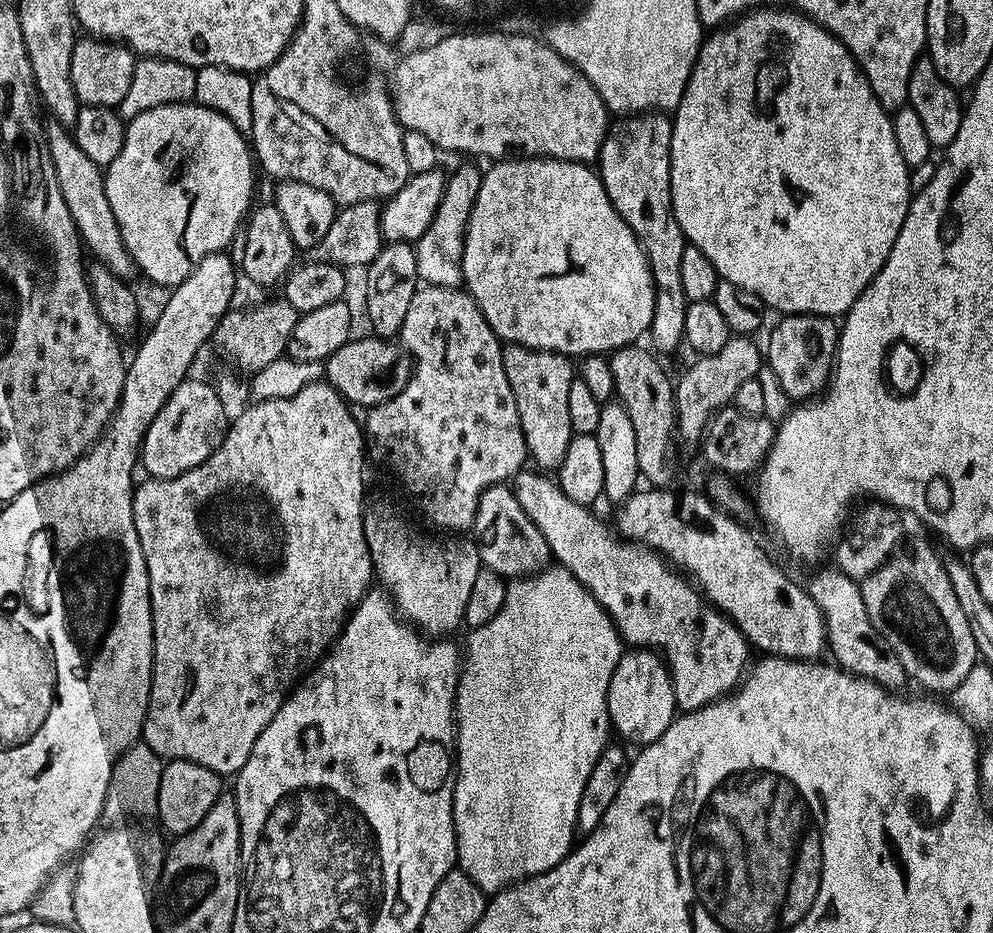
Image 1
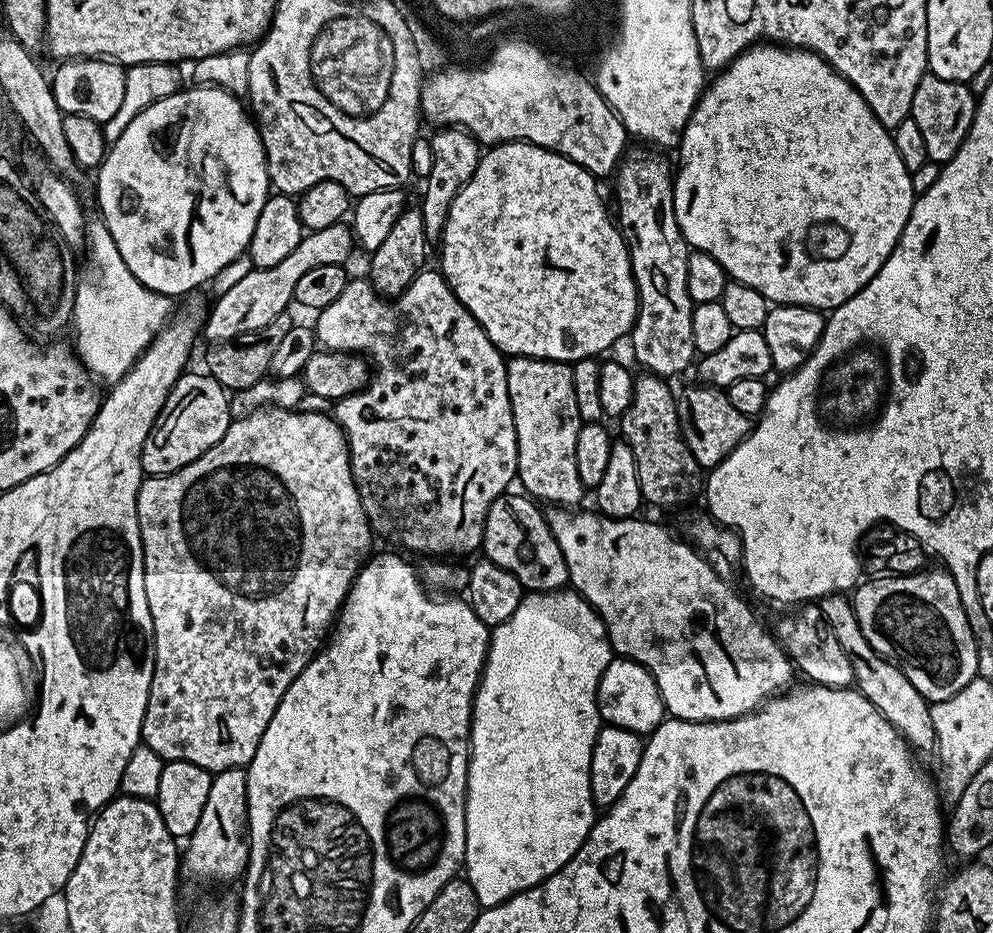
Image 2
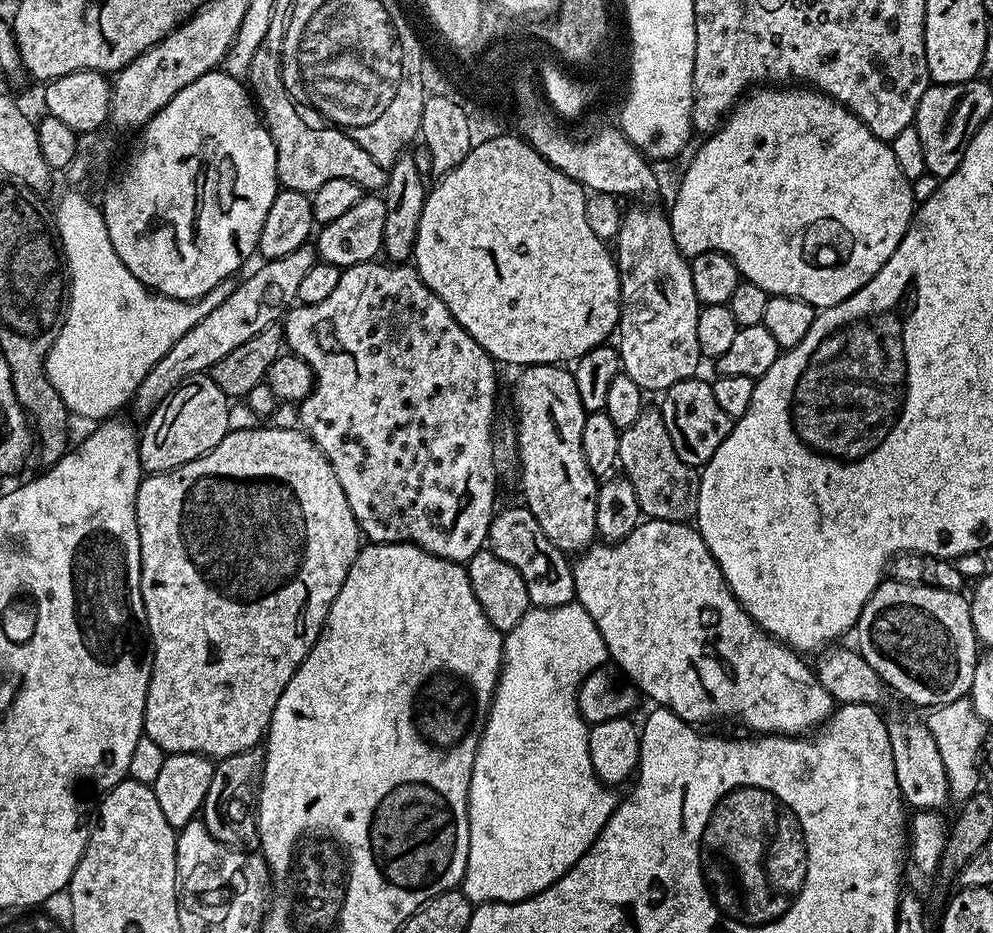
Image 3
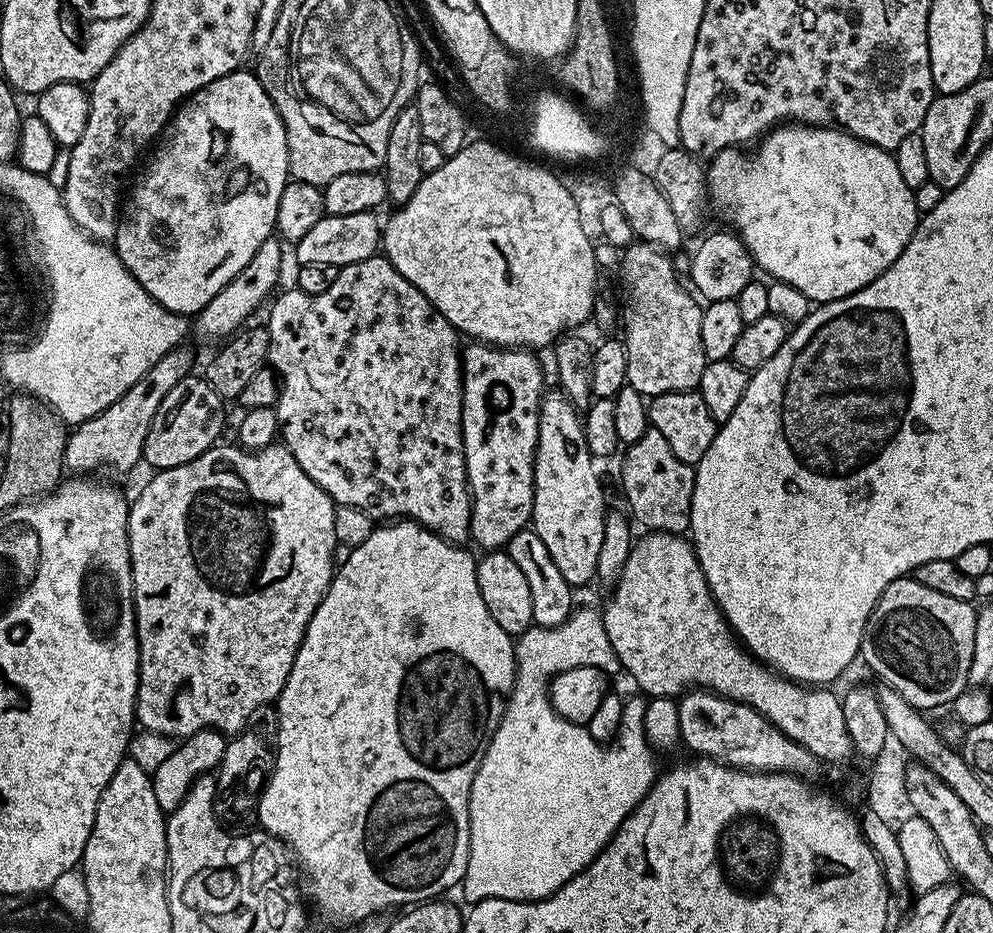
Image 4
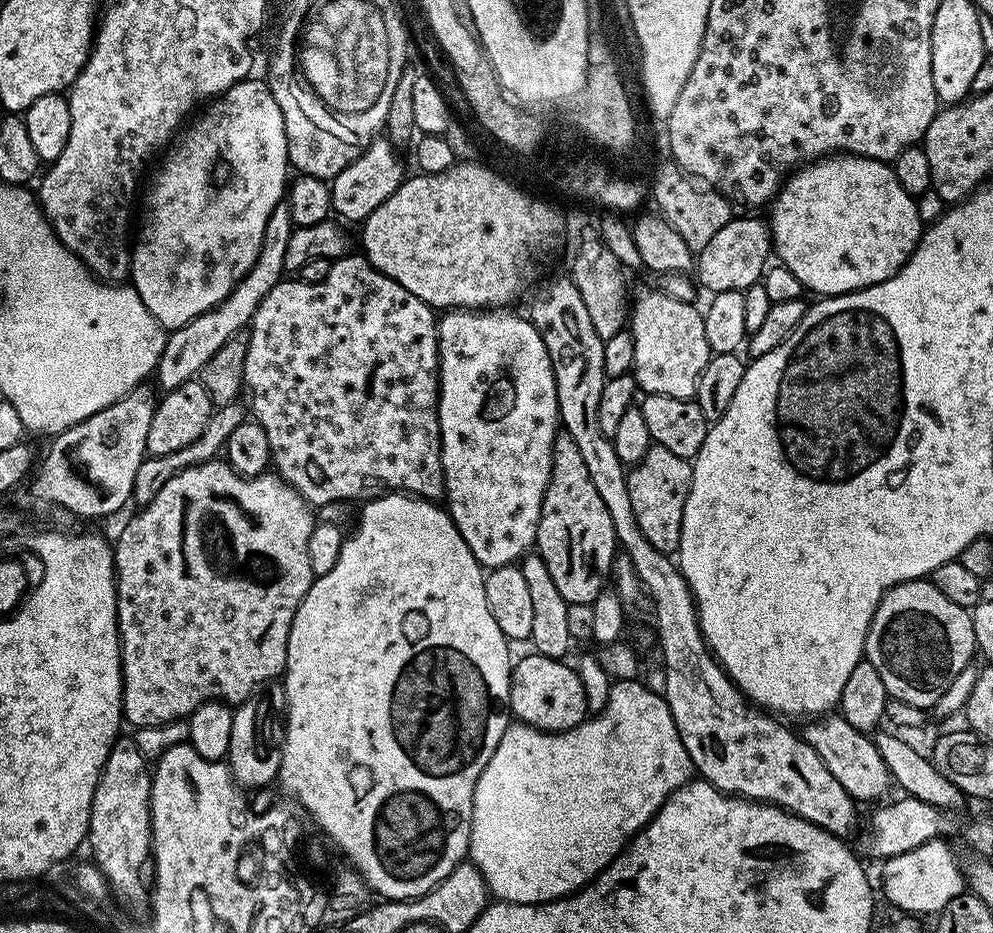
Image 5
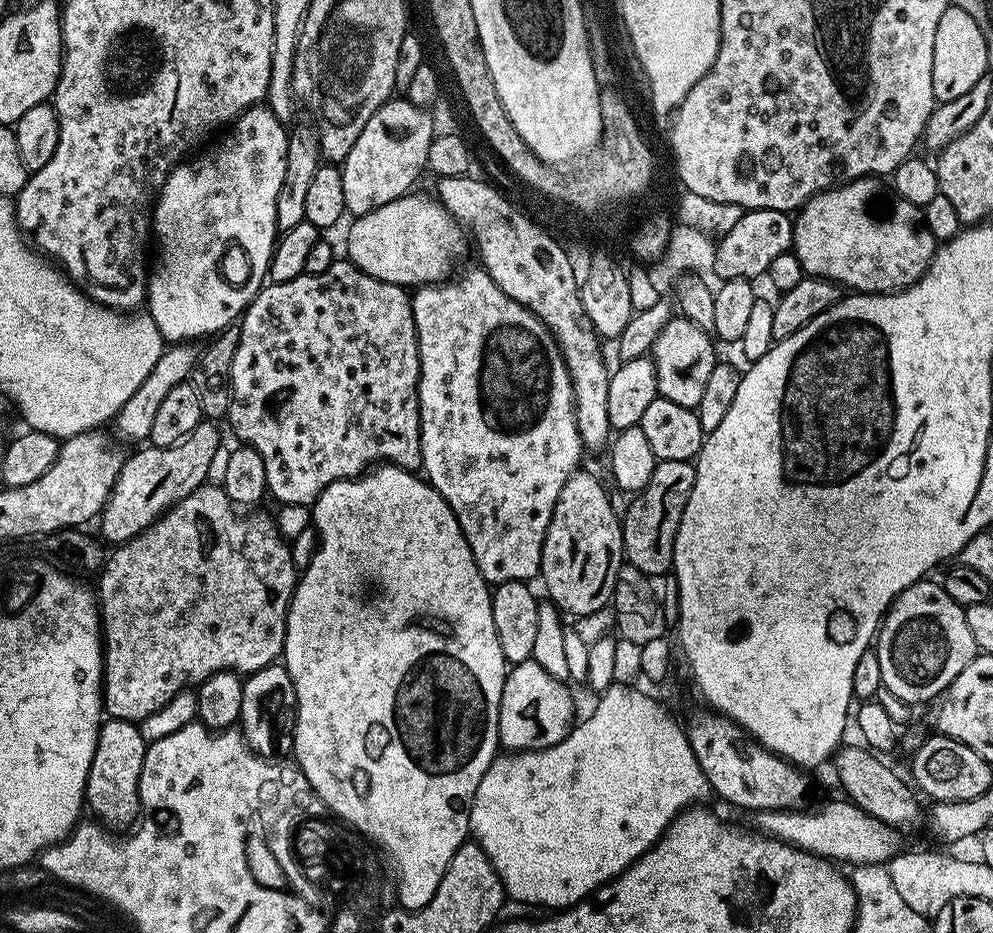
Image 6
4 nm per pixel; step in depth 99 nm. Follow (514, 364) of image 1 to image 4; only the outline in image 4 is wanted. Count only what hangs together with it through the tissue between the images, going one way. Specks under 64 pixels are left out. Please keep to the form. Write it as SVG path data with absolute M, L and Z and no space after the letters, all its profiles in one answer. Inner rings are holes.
M562 390L545 391L540 400L540 417L538 418L538 446L534 458L534 506L532 507L531 527L546 542L554 566L562 570L562 578L573 586L593 583L598 566L598 553L602 551L602 534L604 533L604 492L600 489L600 476L596 473L594 458L586 446L584 421L575 404Z

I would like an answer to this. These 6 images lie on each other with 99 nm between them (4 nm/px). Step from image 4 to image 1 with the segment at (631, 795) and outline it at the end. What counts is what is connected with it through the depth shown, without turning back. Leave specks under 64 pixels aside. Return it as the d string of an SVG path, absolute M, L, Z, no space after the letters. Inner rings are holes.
M549 566L531 576L513 579L508 584L506 602L502 602L502 610L498 610L498 614L494 614L494 618L490 618L486 626L478 626L467 634L468 641L462 644L462 667L460 681L456 687L456 789L452 795L456 859L459 867L485 894L495 894L513 882L537 876L540 872L549 872L572 851L572 836L577 835L578 806L582 802L582 790L586 790L586 778L590 778L594 762L598 762L602 750L610 744L610 678L614 674L614 666L618 666L620 657L626 651L626 645L620 639L620 632L606 614L606 610L594 598L594 594L590 594L590 590L586 590L586 586L578 582L578 578L574 578L565 568L559 566Z

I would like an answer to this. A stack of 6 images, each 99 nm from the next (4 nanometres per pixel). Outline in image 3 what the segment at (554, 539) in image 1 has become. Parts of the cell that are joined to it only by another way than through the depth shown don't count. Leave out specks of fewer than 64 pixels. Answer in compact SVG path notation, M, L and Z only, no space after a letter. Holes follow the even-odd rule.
M645 519L635 530L630 533L625 540L619 540L617 544L607 542L596 542L584 549L575 557L572 564L572 577L574 578L575 603L581 604L594 618L594 626L602 634L602 638L608 647L608 654L611 663L616 663L626 675L627 679L641 693L644 692L653 701L653 705L661 708L669 708L678 718L688 721L693 726L700 726L703 720L712 720L715 716L740 716L740 720L746 727L752 728L756 734L779 734L781 736L799 736L811 733L819 729L827 721L834 711L834 701L832 696L822 686L822 682L817 678L813 665L808 664L801 653L783 644L768 632L764 632L746 614L746 610L736 601L718 562L710 554L702 534L691 523L666 522L665 520Z

